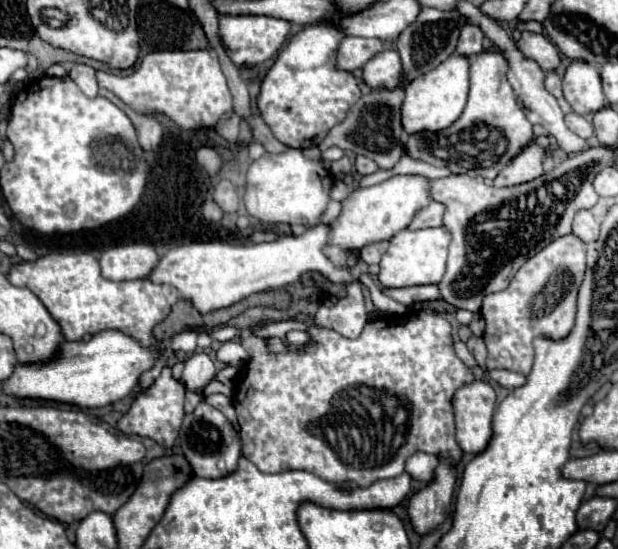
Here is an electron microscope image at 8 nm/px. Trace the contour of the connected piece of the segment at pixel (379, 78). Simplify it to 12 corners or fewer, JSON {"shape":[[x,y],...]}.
{"shape":[[385,49],[363,65],[373,89],[395,89],[401,57]]}

